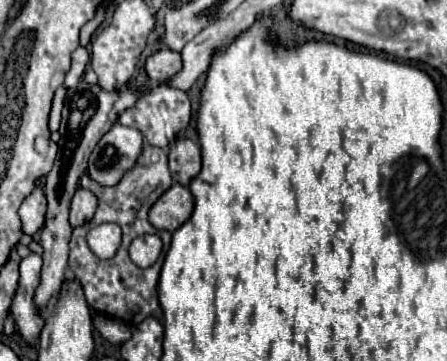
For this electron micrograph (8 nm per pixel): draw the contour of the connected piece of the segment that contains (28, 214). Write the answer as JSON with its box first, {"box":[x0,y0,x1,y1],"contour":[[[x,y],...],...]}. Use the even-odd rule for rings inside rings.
{"box":[18,188,46,234],"contour":[[[36,188],[20,206],[18,210],[22,220],[24,234],[36,234],[42,228],[42,222],[46,220],[46,196],[40,188]]]}

